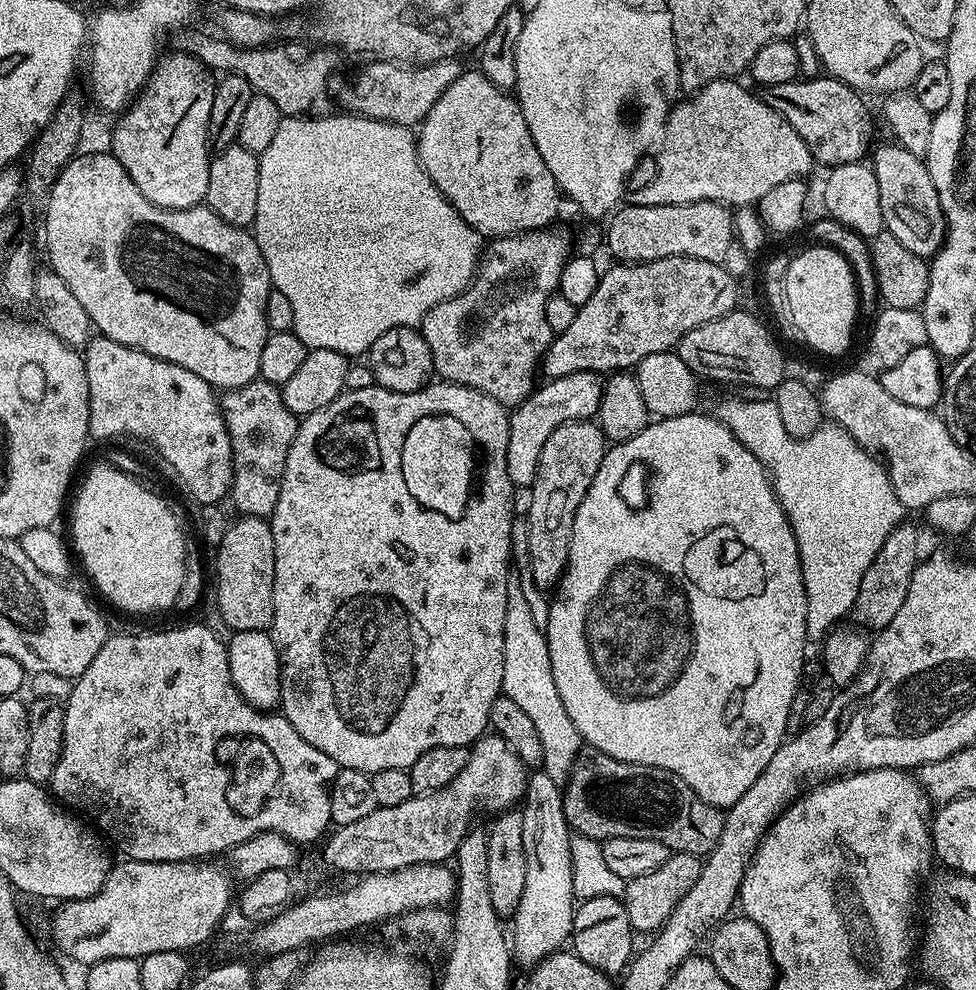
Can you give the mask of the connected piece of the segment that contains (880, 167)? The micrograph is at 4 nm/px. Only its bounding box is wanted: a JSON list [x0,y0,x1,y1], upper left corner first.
[870,142,947,259]

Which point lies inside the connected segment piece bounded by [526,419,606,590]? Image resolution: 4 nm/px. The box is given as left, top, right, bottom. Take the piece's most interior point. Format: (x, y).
(570, 458)

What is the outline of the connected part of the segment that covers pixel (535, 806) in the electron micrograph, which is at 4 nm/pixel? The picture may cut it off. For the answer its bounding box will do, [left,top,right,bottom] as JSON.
[510,770,576,968]

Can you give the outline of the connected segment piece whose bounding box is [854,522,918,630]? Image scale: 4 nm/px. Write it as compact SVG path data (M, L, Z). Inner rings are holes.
M902 522L882 542L882 550L870 562L870 570L862 574L862 586L858 586L858 598L854 609L854 616L857 616L866 627L871 630L884 628L894 614L898 614L902 602L906 602L906 590L910 590L912 575L918 563L916 556L916 532L908 525L908 522Z

